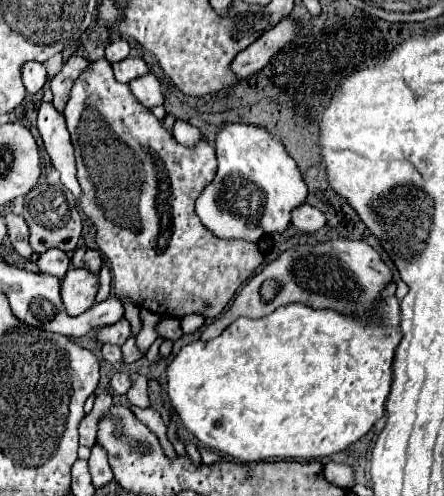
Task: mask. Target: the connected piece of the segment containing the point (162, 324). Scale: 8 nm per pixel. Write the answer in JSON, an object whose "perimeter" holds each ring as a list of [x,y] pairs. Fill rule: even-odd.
{"perimeter":[[[163,317],[157,325],[157,333],[159,337],[163,339],[171,339],[171,341],[177,341],[183,331],[181,331],[181,321],[177,317]]]}

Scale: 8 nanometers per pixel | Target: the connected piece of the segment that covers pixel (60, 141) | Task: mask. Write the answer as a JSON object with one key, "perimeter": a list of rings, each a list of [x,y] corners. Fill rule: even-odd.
{"perimeter":[[[41,103],[37,129],[43,137],[45,151],[51,159],[51,165],[61,173],[61,183],[73,193],[75,199],[79,199],[83,191],[77,181],[75,149],[71,145],[71,137],[65,127],[65,117],[59,111],[55,111],[51,103]]]}

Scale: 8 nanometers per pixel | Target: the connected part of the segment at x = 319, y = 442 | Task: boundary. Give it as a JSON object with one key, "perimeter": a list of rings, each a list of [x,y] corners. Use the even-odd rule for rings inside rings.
{"perimeter":[[[394,296],[385,297],[381,301],[383,305],[377,311],[375,319],[369,319],[367,325],[363,321],[355,321],[353,317],[343,317],[331,309],[311,309],[303,303],[291,303],[285,307],[275,309],[271,315],[267,317],[259,317],[259,319],[247,319],[247,317],[239,317],[235,319],[219,337],[211,339],[211,341],[193,341],[185,347],[181,347],[181,351],[171,359],[171,363],[167,365],[167,397],[179,417],[179,423],[193,433],[203,447],[217,451],[219,455],[227,455],[233,457],[237,463],[253,463],[253,461],[265,461],[271,457],[283,457],[283,459],[309,459],[309,457],[327,457],[333,455],[337,451],[343,451],[345,447],[349,447],[353,441],[361,439],[377,419],[383,417],[383,407],[385,407],[385,399],[389,395],[389,387],[393,381],[393,371],[391,371],[391,361],[393,361],[393,353],[395,347],[401,341],[401,331],[399,331],[400,323],[400,304],[399,299]]]}

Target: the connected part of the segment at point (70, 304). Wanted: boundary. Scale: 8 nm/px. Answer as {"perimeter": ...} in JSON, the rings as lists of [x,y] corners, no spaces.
{"perimeter":[[[69,267],[65,279],[61,281],[61,301],[71,315],[81,315],[95,303],[95,293],[99,287],[97,275]]]}

